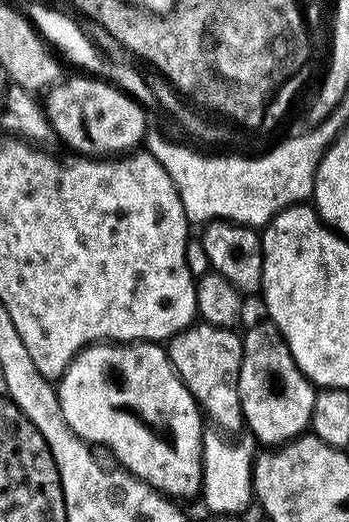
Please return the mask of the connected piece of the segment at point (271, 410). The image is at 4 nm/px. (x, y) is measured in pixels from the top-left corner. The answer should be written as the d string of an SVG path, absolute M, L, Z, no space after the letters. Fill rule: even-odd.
M268 320L255 323L241 338L241 357L239 400L243 404L245 426L254 434L252 437L258 443L261 441L265 445L262 447L265 448L284 446L286 442L300 438L309 430L311 408L315 408L317 390L313 383L306 378L305 373L295 364L295 360L291 356L291 348L287 348L287 340L279 332L277 325Z

